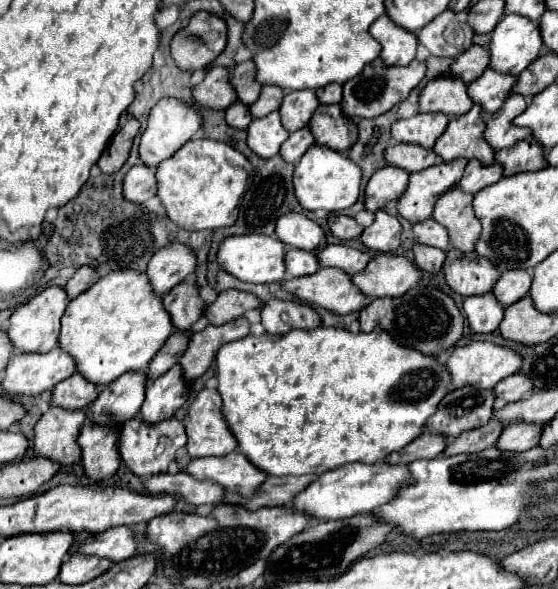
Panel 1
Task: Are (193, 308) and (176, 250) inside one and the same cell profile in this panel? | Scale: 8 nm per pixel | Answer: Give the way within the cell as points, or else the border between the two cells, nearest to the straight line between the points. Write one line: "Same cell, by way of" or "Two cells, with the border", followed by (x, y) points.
Two cells, with the border (164, 294), (169, 293), (169, 291), (171, 291), (171, 289), (173, 289), (175, 285), (178, 285), (183, 281), (189, 280)

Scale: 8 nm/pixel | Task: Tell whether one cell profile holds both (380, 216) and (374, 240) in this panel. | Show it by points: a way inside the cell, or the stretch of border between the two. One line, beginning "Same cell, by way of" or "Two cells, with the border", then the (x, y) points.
Same cell, by way of (381, 235)

